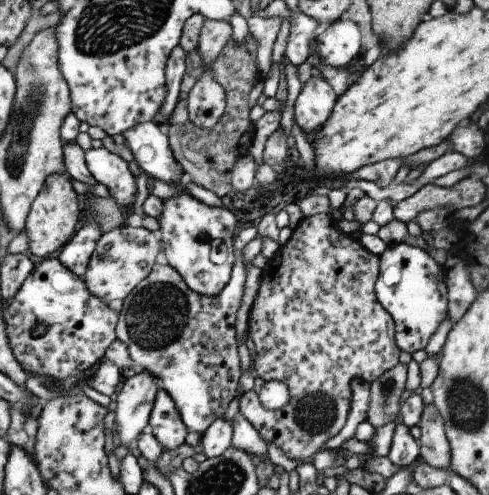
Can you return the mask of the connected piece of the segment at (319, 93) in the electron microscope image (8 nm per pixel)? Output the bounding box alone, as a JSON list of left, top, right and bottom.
[295,77,337,138]

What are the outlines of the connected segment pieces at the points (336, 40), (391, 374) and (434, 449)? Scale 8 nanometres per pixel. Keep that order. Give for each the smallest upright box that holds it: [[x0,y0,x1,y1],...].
[[315,18,361,68],[367,363,407,427],[417,403,450,469]]

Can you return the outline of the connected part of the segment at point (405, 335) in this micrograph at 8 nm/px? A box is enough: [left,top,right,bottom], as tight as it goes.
[375,243,448,352]

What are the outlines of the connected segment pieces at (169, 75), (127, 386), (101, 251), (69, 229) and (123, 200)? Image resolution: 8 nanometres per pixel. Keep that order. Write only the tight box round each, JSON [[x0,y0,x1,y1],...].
[[154,44,187,128],[115,369,159,446],[84,226,162,305],[25,173,82,259],[84,147,137,215]]

